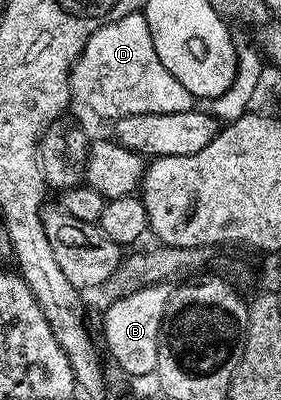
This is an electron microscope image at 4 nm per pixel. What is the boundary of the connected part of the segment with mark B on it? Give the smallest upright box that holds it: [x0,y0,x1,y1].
[101,285,171,378]

